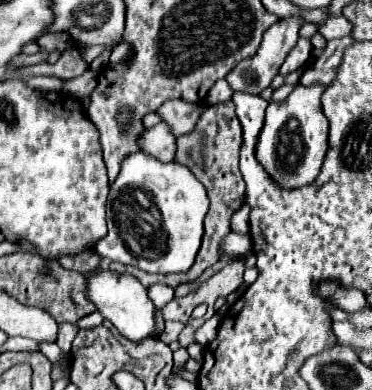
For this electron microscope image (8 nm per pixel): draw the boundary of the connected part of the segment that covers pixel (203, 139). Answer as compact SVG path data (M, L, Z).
M232 101L218 103L218 105L208 105L196 125L196 129L188 135L178 137L178 151L176 151L176 161L190 167L192 173L204 183L208 189L210 197L210 211L204 219L204 239L200 247L200 255L196 257L196 263L184 271L184 273L172 273L172 275L148 275L146 271L140 271L138 267L122 265L122 263L110 263L108 269L116 273L128 273L134 275L144 287L150 287L154 283L166 283L170 287L178 287L180 283L196 280L212 263L216 263L222 255L222 241L230 231L230 217L234 211L238 211L244 201L246 201L246 185L244 177L240 175L240 143L242 143L242 127L240 121L236 119L236 105Z

